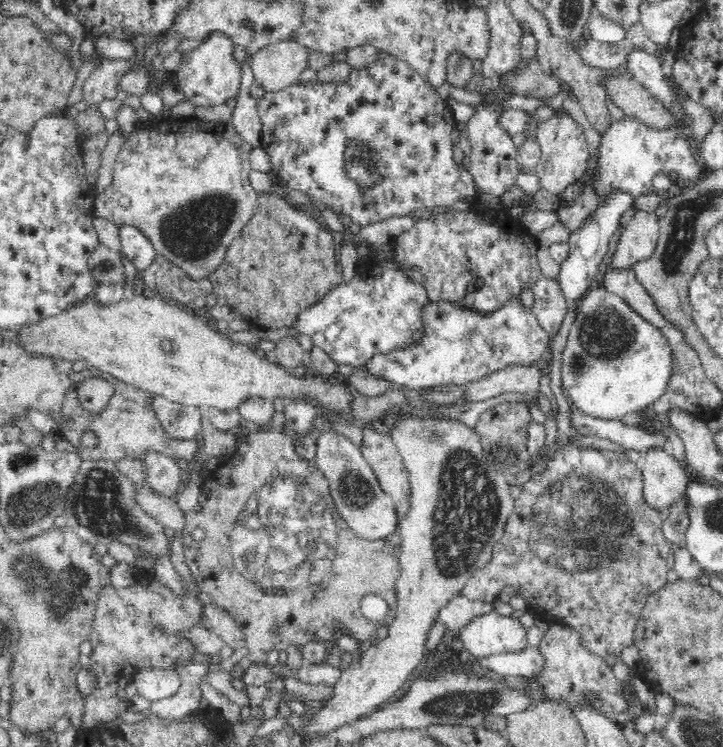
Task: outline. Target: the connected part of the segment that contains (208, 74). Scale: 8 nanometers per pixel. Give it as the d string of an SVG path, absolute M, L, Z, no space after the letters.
M222 32L210 33L201 40L198 47L182 54L176 71L176 86L186 100L194 106L224 104L238 96L241 86L241 72L233 56L234 43Z

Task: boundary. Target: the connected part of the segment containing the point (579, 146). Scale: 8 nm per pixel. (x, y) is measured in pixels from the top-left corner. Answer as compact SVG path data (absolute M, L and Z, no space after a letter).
M556 112L549 120L537 124L534 129L535 141L539 144L540 156L534 174L541 181L542 189L559 195L565 192L570 184L581 180L587 174L588 142L582 126L573 120L568 113Z

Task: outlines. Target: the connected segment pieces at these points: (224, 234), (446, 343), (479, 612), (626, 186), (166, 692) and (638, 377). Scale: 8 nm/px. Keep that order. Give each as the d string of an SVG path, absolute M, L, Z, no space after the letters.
M192 118L192 123L186 122L186 124L180 124L180 127L175 128L174 131L170 131L170 134L162 134L160 128L150 128L150 130L135 128L130 135L127 136L126 142L122 145L119 154L115 158L113 180L110 186L106 187L102 193L94 194L92 199L92 216L100 216L101 218L112 220L119 228L124 225L134 226L152 242L152 245L157 251L157 255L172 262L181 270L184 270L194 284L201 279L208 278L210 274L216 272L218 266L220 266L224 260L228 246L240 236L244 227L248 225L248 222L257 212L259 208L258 201L261 200L262 195L251 185L249 179L249 172L251 170L248 154L245 155L240 148L237 148L230 140L225 141L222 139L220 136L221 129L222 126L220 126L218 132L206 129L202 126L202 120L199 118Z
M510 295L496 310L481 311L466 305L440 299L424 303L422 308L422 333L417 342L410 342L404 348L392 348L388 354L373 354L365 364L370 374L387 380L389 384L403 384L413 390L436 386L464 386L489 377L498 370L510 366L534 366L549 348L550 337L538 322L534 311L526 307L517 295Z
M460 594L452 597L446 603L446 606L441 608L439 620L450 630L458 632L473 618L482 616L490 611L492 611L492 603L470 600Z
M624 113L622 118L611 120L608 129L600 135L596 153L598 169L589 183L600 200L612 187L618 187L636 198L648 195L652 193L651 180L659 172L666 175L676 172L687 185L694 184L699 181L701 172L690 148L679 127L653 127L630 113Z
M147 667L134 674L132 682L138 688L138 694L148 699L150 703L158 700L168 699L178 692L181 679L174 669L158 669Z
M595 286L584 294L584 300L574 316L566 348L562 352L562 388L580 411L598 418L620 419L628 412L650 407L666 392L672 380L674 353L668 338L654 323L644 318L630 303L604 287Z

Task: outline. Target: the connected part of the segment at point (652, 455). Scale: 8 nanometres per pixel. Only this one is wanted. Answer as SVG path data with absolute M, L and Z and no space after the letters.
M649 448L641 454L645 500L663 512L688 488L680 462L662 448Z

